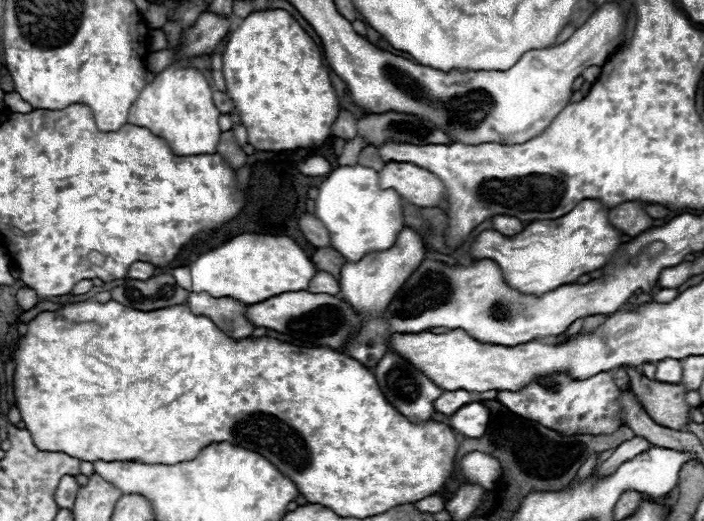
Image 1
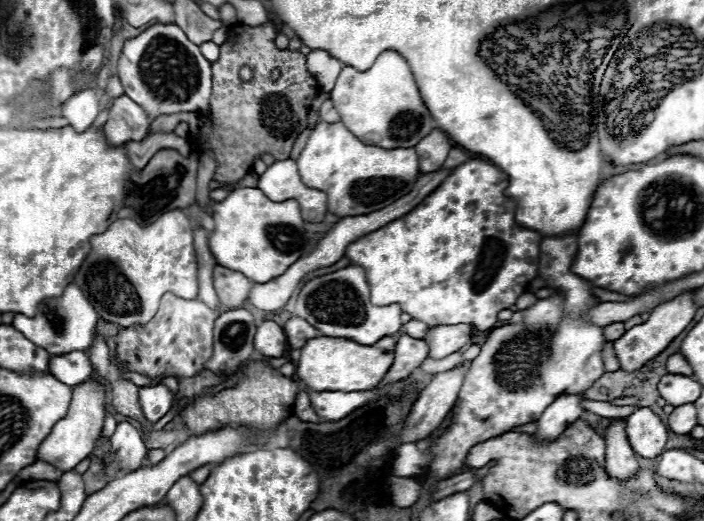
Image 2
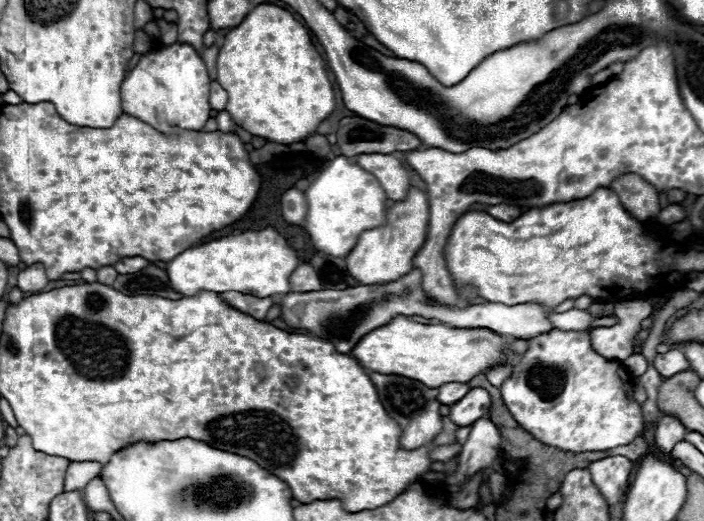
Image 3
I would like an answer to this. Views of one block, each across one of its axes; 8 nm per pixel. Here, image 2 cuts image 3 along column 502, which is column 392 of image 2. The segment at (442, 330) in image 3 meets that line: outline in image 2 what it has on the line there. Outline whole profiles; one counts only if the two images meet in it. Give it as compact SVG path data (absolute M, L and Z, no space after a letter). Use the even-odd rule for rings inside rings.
M392 336L382 338L380 342L372 346L362 346L346 338L310 338L302 346L302 354L298 360L296 374L300 380L314 392L362 392L362 390L372 390L376 388L384 374L390 370L392 360L394 360L394 346L396 340Z

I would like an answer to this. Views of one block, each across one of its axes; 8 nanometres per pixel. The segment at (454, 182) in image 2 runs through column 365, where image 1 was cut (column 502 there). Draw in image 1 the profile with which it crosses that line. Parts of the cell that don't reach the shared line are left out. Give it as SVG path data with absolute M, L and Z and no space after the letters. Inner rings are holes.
M582 200L572 212L568 212L568 214L556 218L556 220L530 222L520 234L516 234L512 238L502 236L496 230L486 230L476 238L470 254L472 254L472 260L484 260L484 258L494 260L502 268L504 278L512 288L518 288L524 294L542 296L542 294L546 294L550 290L556 290L560 286L574 284L578 280L578 276L582 276L582 274L588 274L592 270L602 268L610 260L610 256L622 246L622 238L620 238L620 242L616 240L618 236L622 236L622 232L614 230L608 224L606 208L598 200Z

